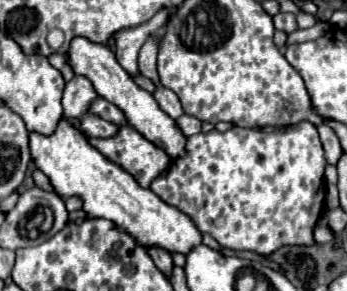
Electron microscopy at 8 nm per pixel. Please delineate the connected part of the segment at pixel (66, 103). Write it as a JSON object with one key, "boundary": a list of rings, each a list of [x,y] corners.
{"boundary":[[[73,76],[65,84],[65,92],[63,92],[63,100],[61,100],[63,114],[71,116],[71,118],[83,116],[95,96],[97,96],[97,92],[93,90],[93,84],[85,76]]]}

